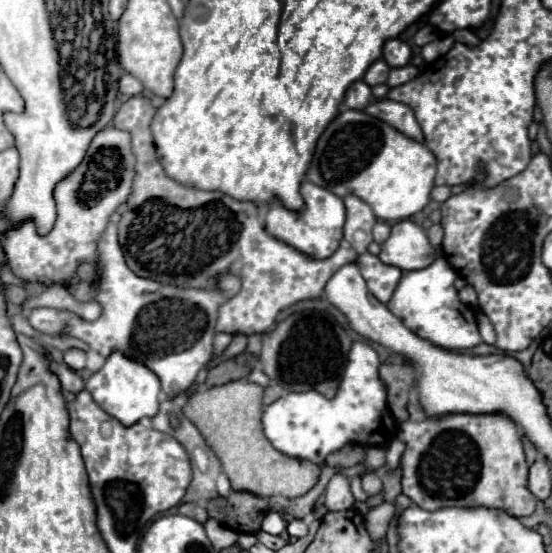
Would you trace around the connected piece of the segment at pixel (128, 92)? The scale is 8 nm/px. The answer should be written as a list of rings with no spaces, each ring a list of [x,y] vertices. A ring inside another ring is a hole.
[[[124,73],[118,81],[118,91],[126,97],[134,97],[134,95],[140,95],[144,91],[144,87],[136,77],[132,77],[130,73]]]

